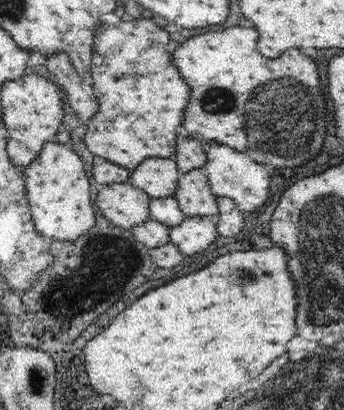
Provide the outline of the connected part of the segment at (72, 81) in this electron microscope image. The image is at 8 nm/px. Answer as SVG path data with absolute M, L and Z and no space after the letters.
M66 53L47 55L45 60L45 67L56 77L57 83L63 88L67 103L73 107L80 121L87 121L87 117L91 117L95 109L99 109L93 87L85 83L83 76L74 68Z

